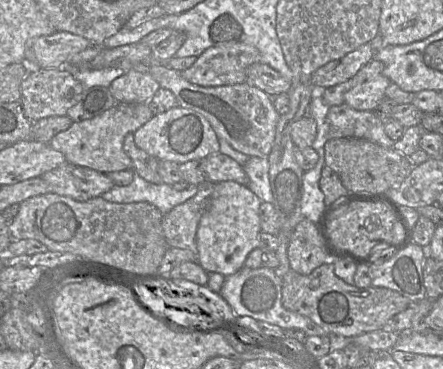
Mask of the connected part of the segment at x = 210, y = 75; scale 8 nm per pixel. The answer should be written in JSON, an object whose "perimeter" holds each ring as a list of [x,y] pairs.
{"perimeter":[[[225,42],[206,49],[196,58],[194,64],[181,74],[190,83],[203,87],[241,84],[246,82],[247,69],[255,63],[260,63],[260,53],[256,47],[242,42]]]}

